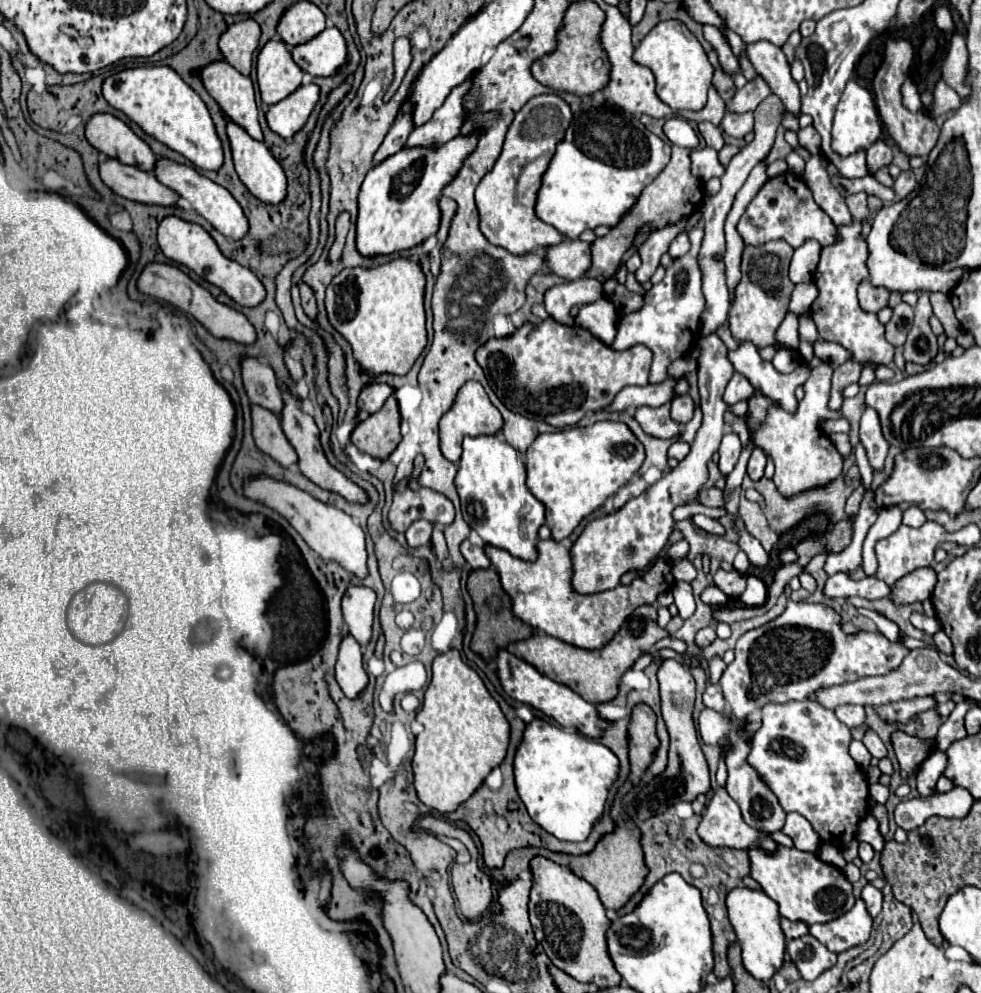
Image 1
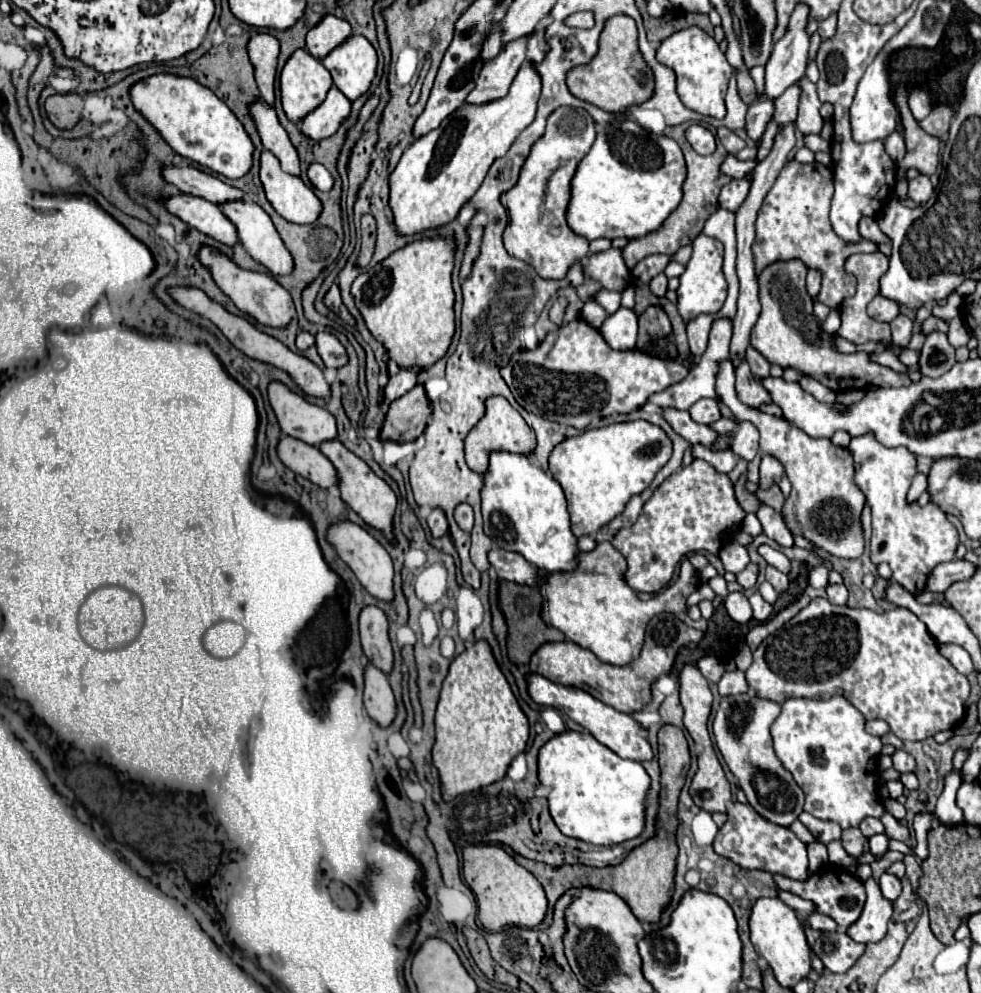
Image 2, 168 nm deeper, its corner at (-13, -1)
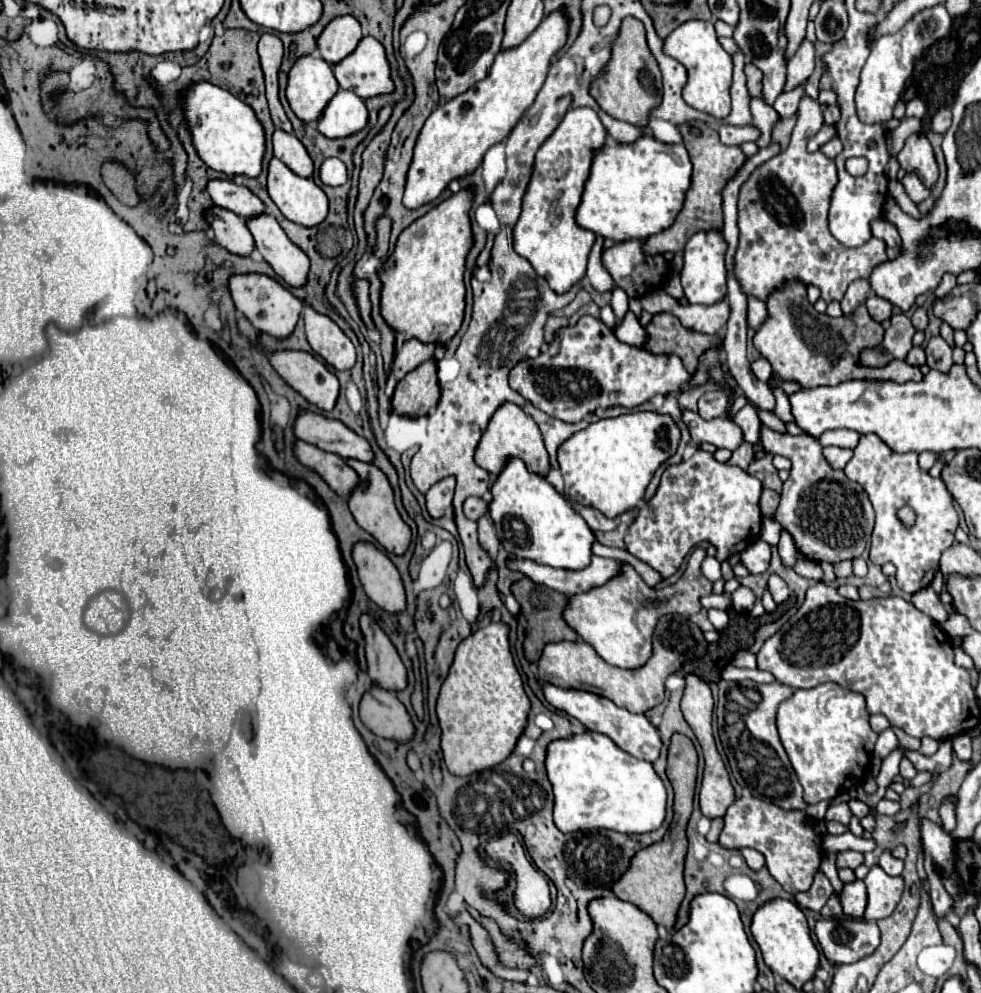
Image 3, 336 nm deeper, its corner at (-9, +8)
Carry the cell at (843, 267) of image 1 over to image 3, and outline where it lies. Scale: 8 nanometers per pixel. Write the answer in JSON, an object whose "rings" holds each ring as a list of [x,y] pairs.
{"rings":[[[869,278],[855,280],[855,282],[847,288],[847,292],[845,292],[843,300],[841,300],[843,316],[853,316],[853,312],[857,310],[857,306],[865,302],[869,290],[871,290],[871,286],[869,286]]]}

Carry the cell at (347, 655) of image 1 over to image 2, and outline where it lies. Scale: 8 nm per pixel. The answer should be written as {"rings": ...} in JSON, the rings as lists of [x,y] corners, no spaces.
{"rings":[[[367,665],[365,669],[365,711],[379,727],[389,727],[397,715],[389,681],[373,665]]]}

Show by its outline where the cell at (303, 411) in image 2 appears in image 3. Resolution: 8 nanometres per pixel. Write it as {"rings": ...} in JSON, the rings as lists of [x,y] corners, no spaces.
{"rings":[[[299,410],[293,424],[293,432],[299,440],[315,444],[325,452],[333,452],[341,458],[357,458],[363,462],[373,460],[371,446],[365,438],[351,432],[343,422],[325,418],[319,412]]]}

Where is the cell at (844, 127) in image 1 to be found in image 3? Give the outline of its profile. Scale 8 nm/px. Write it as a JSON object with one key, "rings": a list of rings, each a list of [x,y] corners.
{"rings":[[[943,4],[925,8],[917,12],[899,32],[881,36],[873,42],[871,54],[861,70],[859,86],[855,92],[855,106],[857,116],[865,124],[885,124],[893,118],[893,108],[901,98],[901,90],[905,90],[905,82],[913,72],[913,62],[923,54],[939,38],[947,36],[951,30],[951,16]]]}

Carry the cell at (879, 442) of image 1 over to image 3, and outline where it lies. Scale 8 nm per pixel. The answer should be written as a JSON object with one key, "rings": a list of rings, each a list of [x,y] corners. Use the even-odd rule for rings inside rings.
{"rings":[[[863,434],[853,452],[853,458],[843,470],[849,480],[863,486],[875,510],[869,560],[879,566],[893,562],[897,568],[897,586],[903,592],[913,594],[931,584],[939,568],[941,552],[955,542],[959,518],[953,508],[953,498],[941,478],[931,478],[929,472],[923,472],[919,468],[915,452],[899,454],[885,446],[885,442],[881,442],[881,438],[877,438],[875,434]],[[903,506],[913,508],[917,514],[915,524],[909,528],[897,516]]]}

